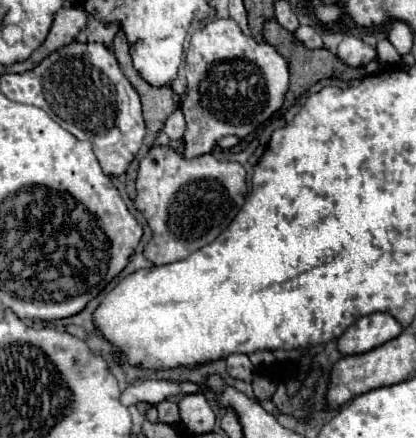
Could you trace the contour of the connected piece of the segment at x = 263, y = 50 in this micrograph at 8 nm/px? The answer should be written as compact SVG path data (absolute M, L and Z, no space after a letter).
M231 18L215 20L207 24L203 30L193 34L187 52L185 74L187 74L187 96L185 102L181 104L187 122L187 132L183 136L185 160L193 160L201 154L209 154L221 136L233 134L245 138L249 132L253 132L273 112L281 108L285 92L289 90L289 68L287 62L281 58L281 54L277 54L277 50L271 44L267 42L257 44L251 36L245 36L237 26L237 22Z

